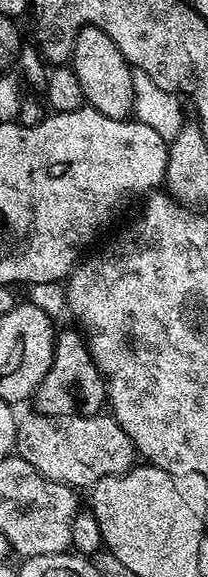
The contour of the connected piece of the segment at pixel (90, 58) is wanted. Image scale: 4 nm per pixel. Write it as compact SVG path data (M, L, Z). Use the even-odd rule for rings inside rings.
M82 26L77 32L73 52L69 59L71 69L77 72L77 81L81 83L83 101L91 109L109 116L113 120L130 119L135 109L135 74L127 57L96 26Z

